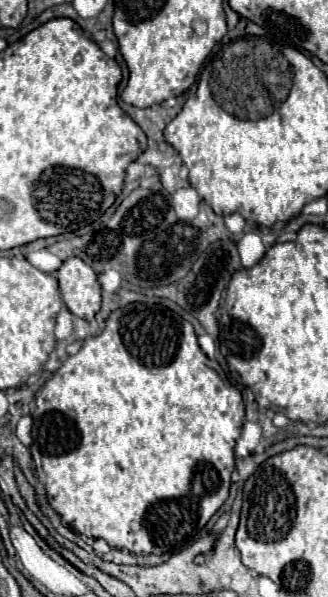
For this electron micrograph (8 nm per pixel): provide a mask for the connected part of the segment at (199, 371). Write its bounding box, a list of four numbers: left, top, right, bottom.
[31,303,244,555]

